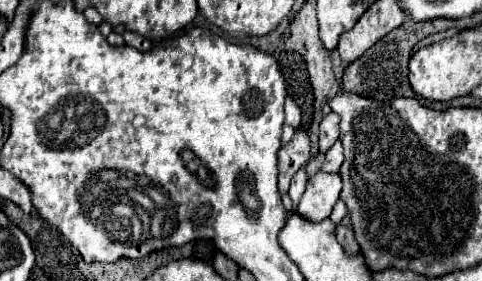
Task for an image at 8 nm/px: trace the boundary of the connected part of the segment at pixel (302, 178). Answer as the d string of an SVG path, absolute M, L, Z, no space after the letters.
M300 168L300 170L294 174L294 178L292 178L292 184L290 184L290 190L288 190L288 194L290 194L290 198L292 198L292 210L298 208L300 196L304 194L304 188L306 188L306 180L308 180L308 176L306 176L304 168Z

